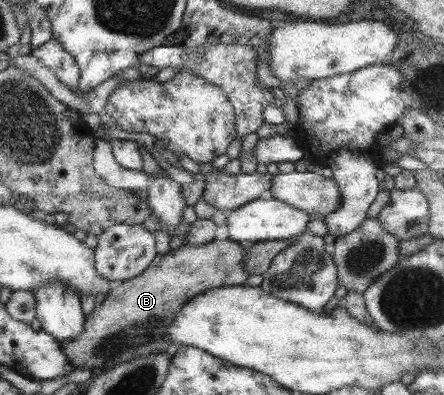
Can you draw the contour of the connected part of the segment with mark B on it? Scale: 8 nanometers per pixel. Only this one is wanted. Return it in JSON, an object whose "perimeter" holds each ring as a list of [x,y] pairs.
{"perimeter":[[[230,239],[212,240],[198,245],[182,245],[179,248],[156,254],[146,270],[140,275],[121,283],[114,284],[104,296],[100,305],[94,306],[91,313],[85,315],[82,331],[73,338],[62,340],[59,343],[60,352],[74,370],[101,369],[104,361],[118,355],[126,349],[132,349],[136,345],[144,345],[150,341],[160,341],[164,337],[164,331],[170,327],[171,320],[175,319],[175,312],[184,303],[188,303],[195,295],[214,289],[216,287],[230,287],[243,285],[249,273],[242,269],[241,257],[244,253],[244,244],[238,244]]]}

